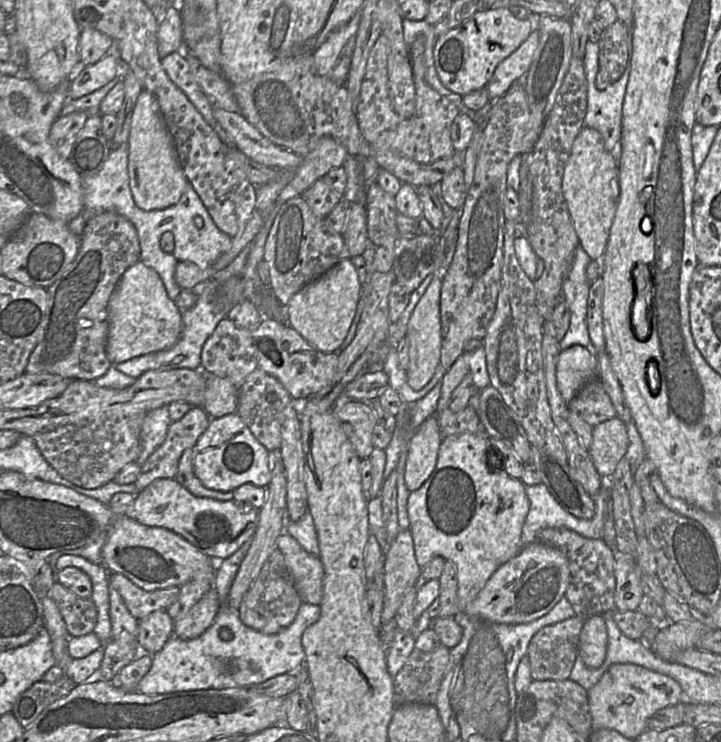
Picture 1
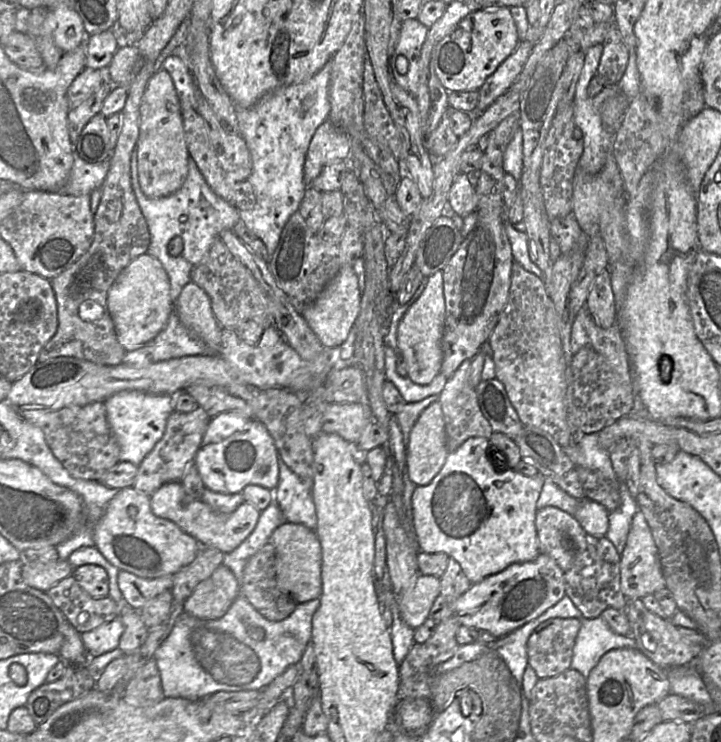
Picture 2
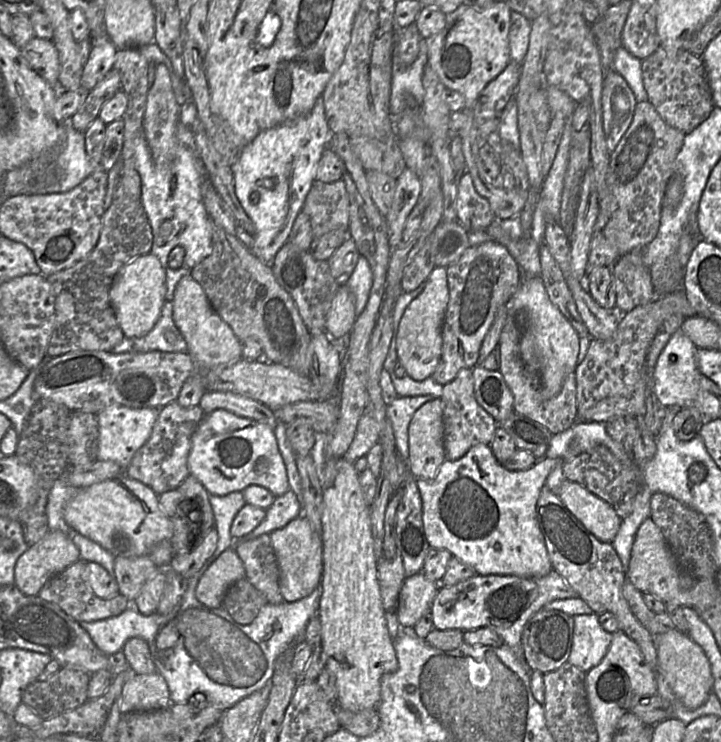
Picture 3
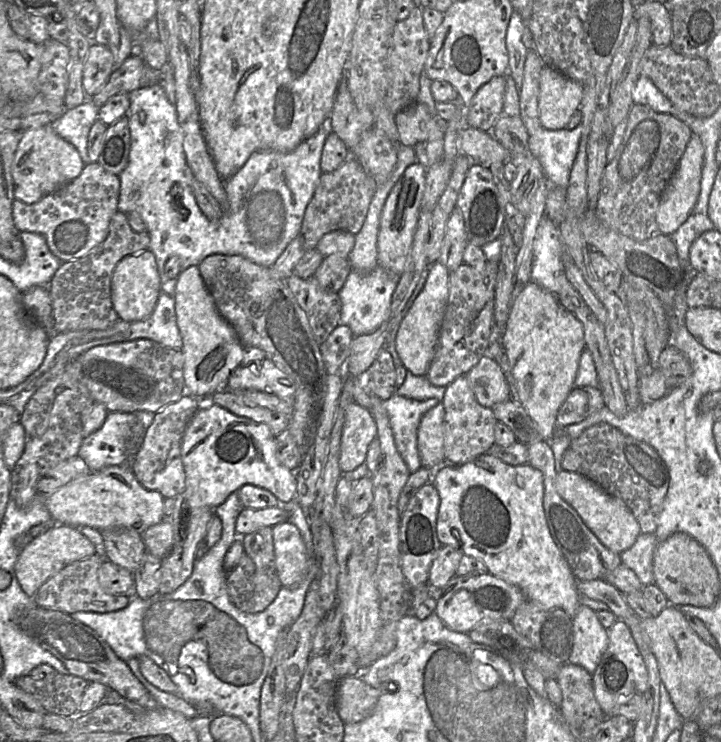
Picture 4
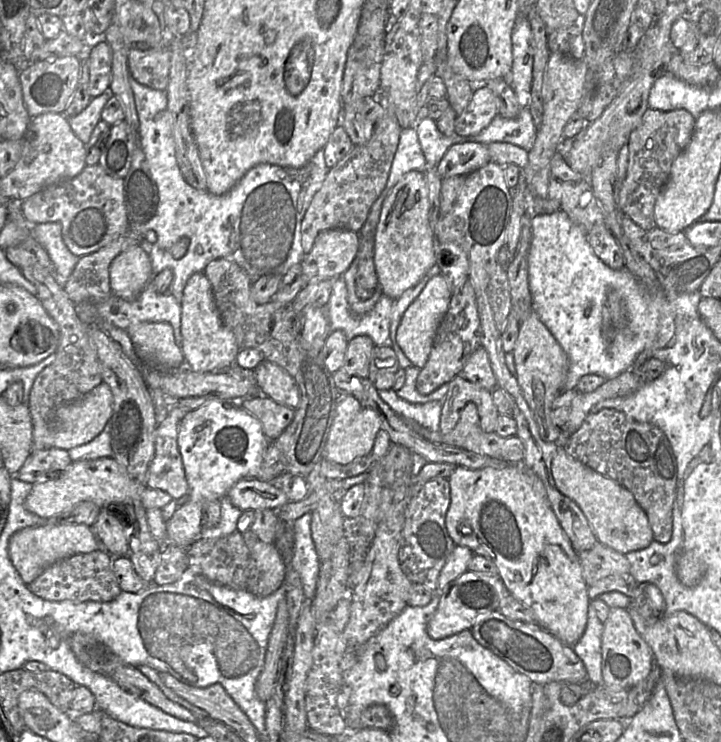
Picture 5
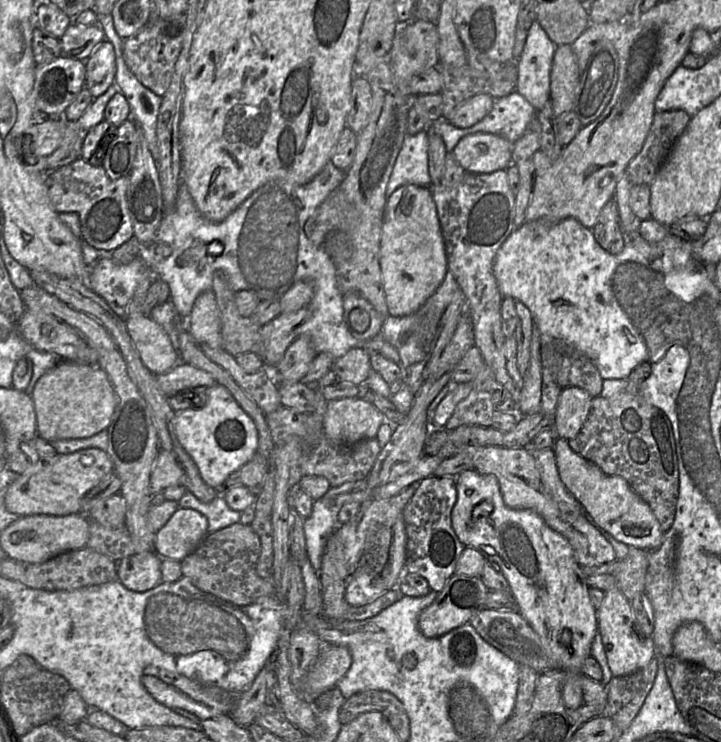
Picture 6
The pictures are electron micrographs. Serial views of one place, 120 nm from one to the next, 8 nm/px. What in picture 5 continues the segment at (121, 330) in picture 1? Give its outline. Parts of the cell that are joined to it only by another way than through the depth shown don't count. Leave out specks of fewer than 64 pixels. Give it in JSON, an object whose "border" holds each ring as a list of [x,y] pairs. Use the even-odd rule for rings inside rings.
{"border":[[[141,245],[120,253],[110,265],[111,293],[127,301],[136,299],[153,279],[149,253]]]}

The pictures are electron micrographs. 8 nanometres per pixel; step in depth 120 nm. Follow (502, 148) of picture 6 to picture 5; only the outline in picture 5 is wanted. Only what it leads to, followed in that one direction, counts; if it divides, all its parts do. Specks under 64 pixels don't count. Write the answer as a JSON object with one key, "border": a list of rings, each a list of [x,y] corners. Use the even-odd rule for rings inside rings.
{"border":[[[464,142],[451,146],[436,166],[445,179],[452,176],[467,176],[491,162],[486,144]]]}

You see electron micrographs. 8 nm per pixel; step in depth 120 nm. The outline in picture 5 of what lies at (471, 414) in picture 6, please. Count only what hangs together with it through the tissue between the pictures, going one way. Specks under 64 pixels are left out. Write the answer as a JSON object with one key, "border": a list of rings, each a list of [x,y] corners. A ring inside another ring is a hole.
{"border":[[[461,375],[455,376],[449,382],[448,392],[441,400],[439,432],[451,432],[468,403],[476,405],[481,429],[486,433],[495,432],[499,413],[492,400],[492,392],[467,381]]]}

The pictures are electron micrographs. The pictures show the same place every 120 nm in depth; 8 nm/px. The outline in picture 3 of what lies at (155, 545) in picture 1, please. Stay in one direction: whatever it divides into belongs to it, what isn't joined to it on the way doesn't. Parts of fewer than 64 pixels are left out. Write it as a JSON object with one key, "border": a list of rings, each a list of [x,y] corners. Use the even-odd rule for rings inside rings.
{"border":[[[125,471],[117,477],[78,489],[64,508],[64,520],[70,530],[74,530],[98,543],[114,557],[133,558],[149,555],[152,547],[173,536],[172,520],[159,506],[158,496],[150,487],[129,478]]]}

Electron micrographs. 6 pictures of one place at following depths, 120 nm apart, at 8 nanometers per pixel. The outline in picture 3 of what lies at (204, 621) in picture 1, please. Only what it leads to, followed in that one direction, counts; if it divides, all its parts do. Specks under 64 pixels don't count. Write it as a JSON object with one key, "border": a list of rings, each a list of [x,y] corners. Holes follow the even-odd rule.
{"border":[[[233,548],[223,551],[205,570],[197,587],[197,599],[209,608],[223,606],[228,588],[236,581],[245,578],[245,568]]]}

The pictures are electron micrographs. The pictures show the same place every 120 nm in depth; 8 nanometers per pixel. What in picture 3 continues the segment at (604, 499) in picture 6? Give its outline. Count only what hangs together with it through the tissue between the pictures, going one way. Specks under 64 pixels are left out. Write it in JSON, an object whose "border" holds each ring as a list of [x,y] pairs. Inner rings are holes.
{"border":[[[565,479],[558,497],[582,525],[602,542],[612,542],[621,518],[614,508],[576,482]]]}

